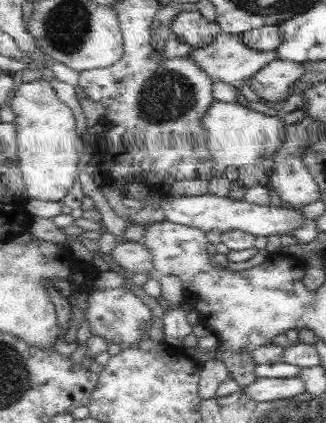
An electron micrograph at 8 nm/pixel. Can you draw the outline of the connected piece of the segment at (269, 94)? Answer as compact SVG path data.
M277 58L267 63L261 71L257 71L257 73L255 73L253 77L249 77L246 82L247 85L261 97L263 104L268 103L270 106L271 103L277 103L278 101L283 101L285 104L285 99L293 94L293 85L295 85L295 81L303 75L303 71L305 71L305 67L301 66L300 63Z

